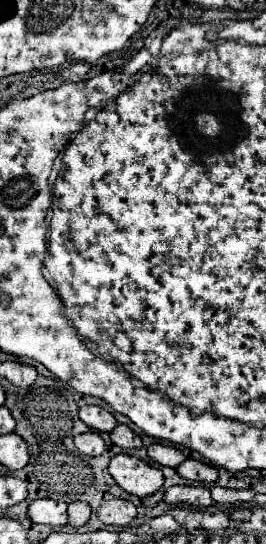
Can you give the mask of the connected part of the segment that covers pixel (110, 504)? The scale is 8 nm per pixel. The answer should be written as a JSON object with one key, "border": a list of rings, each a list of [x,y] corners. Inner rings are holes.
{"border":[[[110,499],[98,509],[98,517],[106,525],[128,527],[132,523],[132,519],[136,517],[136,507],[130,501],[124,501],[124,499]]]}

